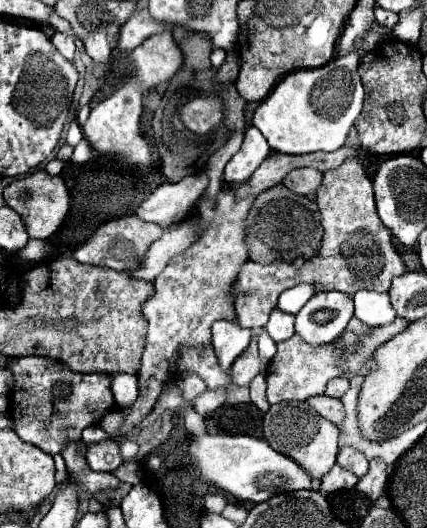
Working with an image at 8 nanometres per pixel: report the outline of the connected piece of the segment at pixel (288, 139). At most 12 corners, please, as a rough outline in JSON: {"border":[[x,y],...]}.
{"border":[[361,47],[283,77],[253,115],[271,149],[343,147],[363,105]]}

